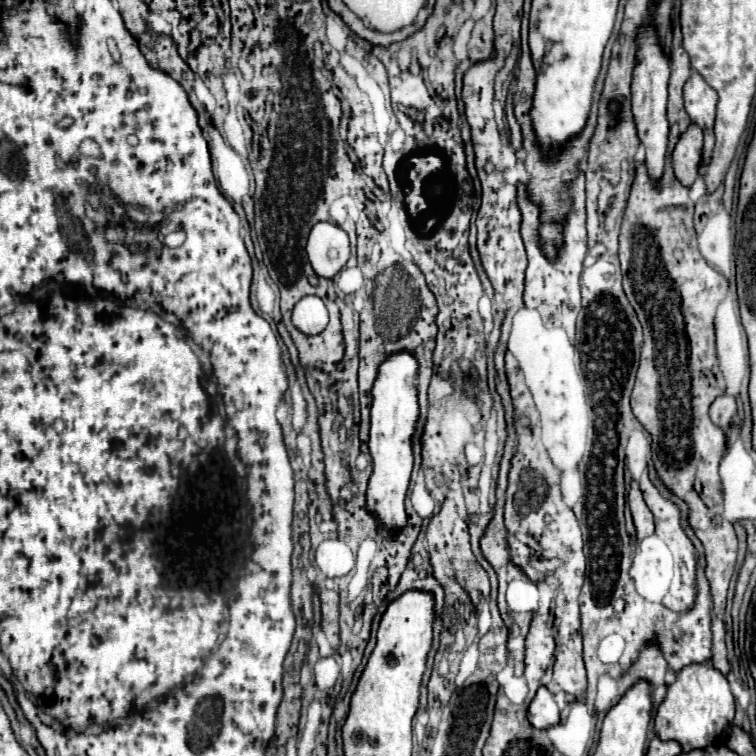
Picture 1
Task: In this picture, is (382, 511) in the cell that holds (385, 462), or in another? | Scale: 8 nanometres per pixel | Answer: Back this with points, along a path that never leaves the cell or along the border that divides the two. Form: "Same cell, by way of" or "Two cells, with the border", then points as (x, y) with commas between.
Same cell, by way of (388, 487)

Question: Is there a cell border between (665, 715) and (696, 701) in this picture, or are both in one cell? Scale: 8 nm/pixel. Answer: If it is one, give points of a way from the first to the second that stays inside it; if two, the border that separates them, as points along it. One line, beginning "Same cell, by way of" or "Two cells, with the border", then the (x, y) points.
Same cell, by way of (681, 716)

